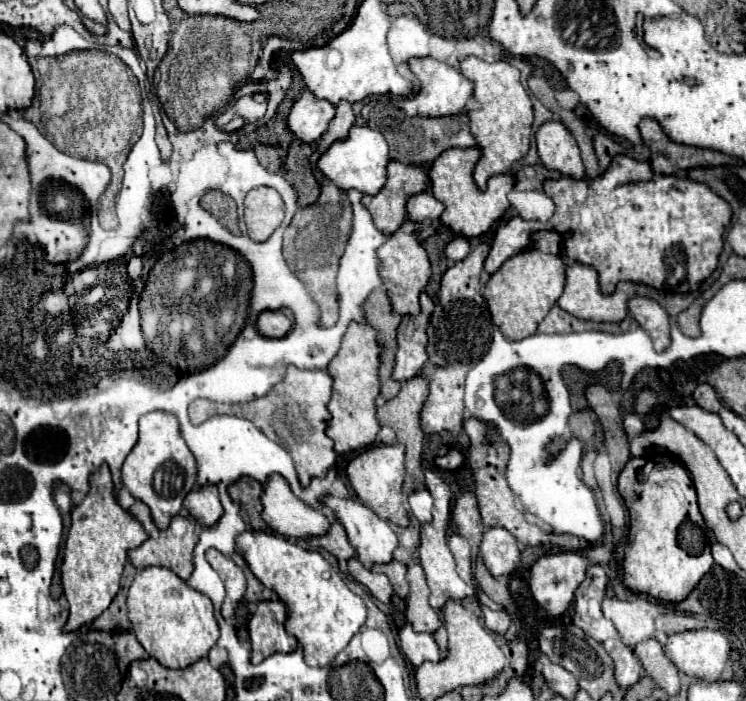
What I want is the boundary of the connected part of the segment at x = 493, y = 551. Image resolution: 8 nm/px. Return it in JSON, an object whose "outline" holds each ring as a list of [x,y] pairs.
{"outline":[[[492,527],[483,534],[479,546],[484,565],[494,577],[509,577],[518,567],[521,550],[516,537],[504,527]]]}

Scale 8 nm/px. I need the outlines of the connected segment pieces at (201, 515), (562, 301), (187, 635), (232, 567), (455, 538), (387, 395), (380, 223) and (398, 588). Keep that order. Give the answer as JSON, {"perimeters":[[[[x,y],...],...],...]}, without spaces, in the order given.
{"perimeters":[[[[204,485],[204,487],[192,489],[192,491],[184,497],[184,507],[186,507],[188,513],[190,513],[200,525],[204,525],[204,527],[216,525],[218,519],[220,519],[222,513],[224,513],[216,485]]],[[[574,263],[566,267],[566,287],[562,297],[558,299],[558,305],[578,319],[590,319],[598,323],[620,323],[628,315],[628,301],[632,297],[636,297],[634,283],[620,283],[612,295],[602,295],[600,281],[596,279],[596,271],[592,271],[592,267],[588,265]]],[[[164,567],[138,571],[128,591],[128,619],[140,645],[168,669],[190,667],[206,657],[220,637],[212,601]]],[[[210,549],[206,553],[206,559],[208,559],[208,563],[212,565],[212,569],[220,575],[220,579],[226,585],[226,599],[224,599],[224,605],[222,605],[222,617],[228,619],[228,617],[234,615],[236,605],[246,595],[246,577],[244,577],[244,571],[232,559],[224,557],[216,549]]],[[[452,535],[448,545],[450,545],[450,551],[452,551],[456,561],[472,561],[470,545],[468,545],[468,541],[462,535]]],[[[384,287],[376,289],[370,295],[370,299],[364,305],[364,311],[366,311],[366,321],[374,329],[378,329],[378,341],[384,345],[382,365],[380,365],[380,383],[382,383],[380,397],[388,401],[396,397],[402,387],[400,383],[392,379],[392,367],[394,367],[394,357],[396,357],[396,327],[400,325],[402,317],[392,311],[392,303]]],[[[390,161],[388,165],[388,181],[382,187],[382,191],[374,197],[364,195],[362,203],[366,205],[366,209],[372,213],[372,219],[376,223],[376,227],[384,233],[384,235],[392,235],[404,221],[406,221],[406,203],[412,195],[424,193],[430,189],[430,175],[428,175],[428,167],[426,165],[406,165],[400,161]]],[[[390,561],[390,563],[386,563],[386,565],[374,565],[372,571],[376,571],[376,573],[384,573],[384,575],[390,579],[390,583],[392,583],[392,587],[394,587],[394,593],[396,593],[398,597],[402,597],[402,599],[408,597],[406,567],[404,567],[402,563],[398,563],[398,561]]]]}

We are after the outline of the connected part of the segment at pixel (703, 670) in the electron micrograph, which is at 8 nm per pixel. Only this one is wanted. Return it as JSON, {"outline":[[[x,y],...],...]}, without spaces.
{"outline":[[[688,629],[682,633],[674,633],[668,635],[666,641],[666,655],[668,659],[686,675],[696,677],[696,679],[704,679],[704,681],[718,681],[722,671],[728,667],[730,663],[730,641],[726,639],[724,633],[714,631],[714,629]]]}

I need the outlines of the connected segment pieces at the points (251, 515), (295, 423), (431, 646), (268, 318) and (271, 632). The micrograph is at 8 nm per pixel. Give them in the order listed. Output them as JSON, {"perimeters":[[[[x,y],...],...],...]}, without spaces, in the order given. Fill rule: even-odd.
{"perimeters":[[[[242,477],[230,487],[230,495],[234,501],[238,501],[242,509],[242,519],[248,527],[254,527],[256,531],[266,531],[268,525],[262,519],[262,485],[252,477]]],[[[288,367],[284,379],[276,383],[272,391],[260,399],[254,399],[250,403],[248,401],[216,403],[210,399],[196,399],[190,403],[188,411],[190,411],[190,421],[194,425],[200,425],[214,415],[236,415],[256,423],[256,427],[260,427],[260,431],[264,431],[268,439],[280,443],[292,455],[300,483],[302,487],[308,487],[314,477],[326,477],[328,469],[336,461],[334,443],[324,433],[330,421],[330,413],[326,409],[330,401],[330,391],[332,391],[332,377],[328,375],[328,371],[322,369],[302,371],[298,367]]],[[[406,625],[400,631],[400,647],[402,647],[406,659],[414,667],[420,667],[426,661],[430,661],[430,663],[440,661],[440,653],[438,653],[438,645],[436,645],[434,637],[430,633],[414,633],[412,625]]],[[[262,311],[258,315],[256,329],[264,337],[280,339],[280,337],[288,335],[288,331],[292,329],[292,321],[286,315],[282,315],[282,311]]],[[[262,601],[248,623],[252,641],[252,663],[260,663],[272,653],[290,653],[299,646],[297,639],[288,635],[284,623],[288,619],[282,601]]]]}

